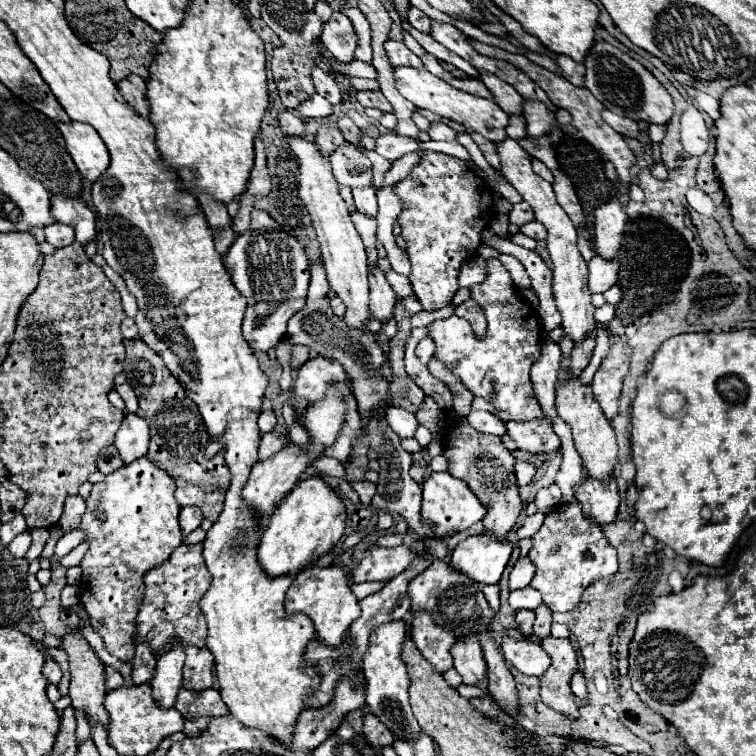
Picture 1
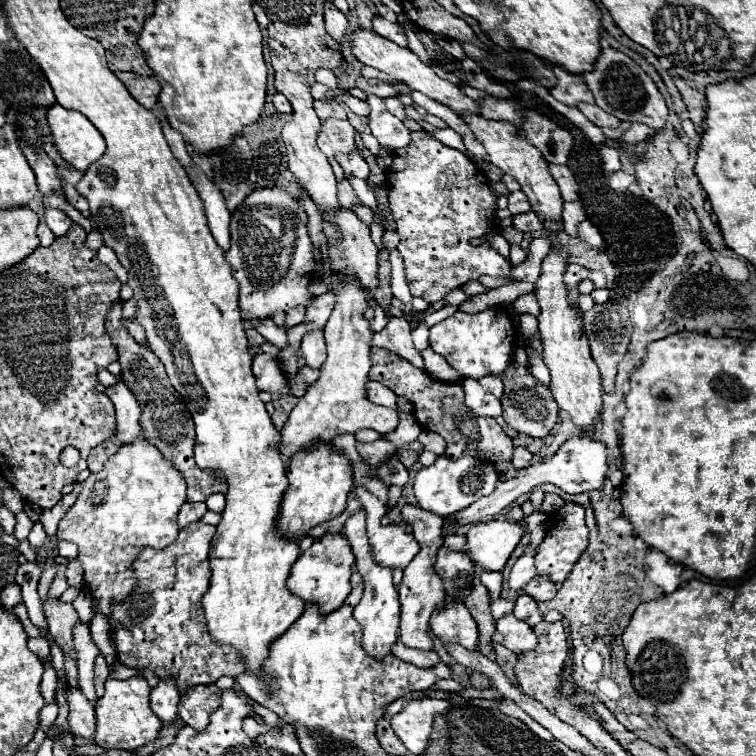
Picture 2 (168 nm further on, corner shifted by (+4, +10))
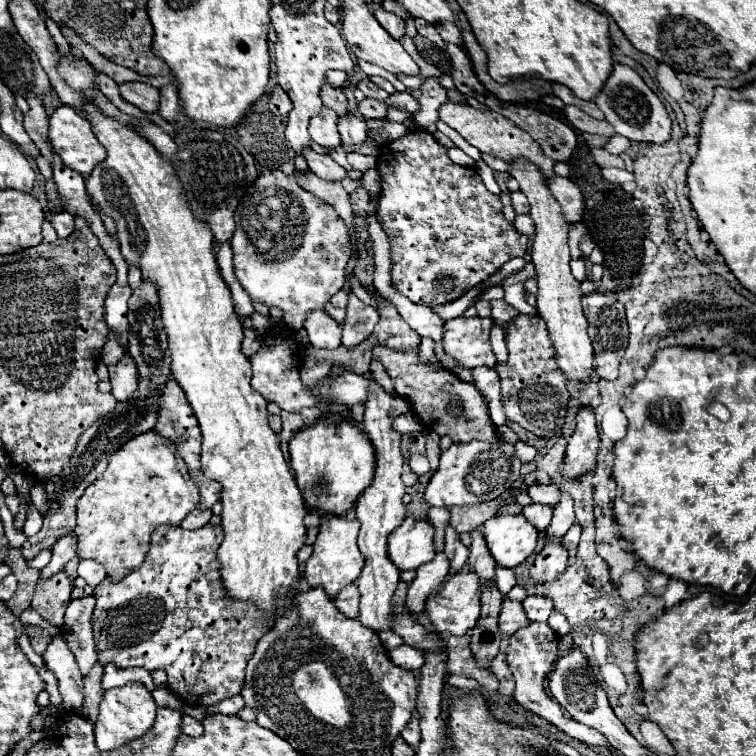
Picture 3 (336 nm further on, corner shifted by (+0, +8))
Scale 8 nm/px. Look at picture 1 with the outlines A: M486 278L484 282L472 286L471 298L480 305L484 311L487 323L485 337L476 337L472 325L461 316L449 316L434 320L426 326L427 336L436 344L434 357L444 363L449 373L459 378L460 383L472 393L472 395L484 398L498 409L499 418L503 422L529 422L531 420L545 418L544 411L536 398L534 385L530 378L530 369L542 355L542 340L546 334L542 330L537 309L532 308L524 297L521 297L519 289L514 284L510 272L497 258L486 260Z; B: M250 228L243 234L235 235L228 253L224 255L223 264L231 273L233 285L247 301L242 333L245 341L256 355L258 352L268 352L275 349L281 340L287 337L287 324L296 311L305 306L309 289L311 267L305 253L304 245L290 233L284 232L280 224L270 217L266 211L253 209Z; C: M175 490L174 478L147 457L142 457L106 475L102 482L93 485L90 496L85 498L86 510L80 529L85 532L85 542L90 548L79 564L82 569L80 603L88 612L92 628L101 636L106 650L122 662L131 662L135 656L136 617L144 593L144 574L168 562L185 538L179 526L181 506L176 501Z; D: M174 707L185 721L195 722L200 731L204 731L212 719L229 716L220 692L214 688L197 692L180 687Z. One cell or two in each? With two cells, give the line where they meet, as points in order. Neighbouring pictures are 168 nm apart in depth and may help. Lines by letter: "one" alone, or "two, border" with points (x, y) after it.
A: one
B: one
C: one
D: one

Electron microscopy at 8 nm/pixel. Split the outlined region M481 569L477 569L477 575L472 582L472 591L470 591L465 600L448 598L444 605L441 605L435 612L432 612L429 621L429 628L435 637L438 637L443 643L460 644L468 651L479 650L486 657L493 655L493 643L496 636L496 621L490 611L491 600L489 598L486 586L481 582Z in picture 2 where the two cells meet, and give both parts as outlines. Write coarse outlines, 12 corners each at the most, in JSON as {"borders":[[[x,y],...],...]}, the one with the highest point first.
{"borders":[[[477,569],[463,604],[478,627],[479,647],[493,655],[496,621],[488,590]],[[448,598],[429,628],[443,643],[479,647],[478,627],[463,601]]]}

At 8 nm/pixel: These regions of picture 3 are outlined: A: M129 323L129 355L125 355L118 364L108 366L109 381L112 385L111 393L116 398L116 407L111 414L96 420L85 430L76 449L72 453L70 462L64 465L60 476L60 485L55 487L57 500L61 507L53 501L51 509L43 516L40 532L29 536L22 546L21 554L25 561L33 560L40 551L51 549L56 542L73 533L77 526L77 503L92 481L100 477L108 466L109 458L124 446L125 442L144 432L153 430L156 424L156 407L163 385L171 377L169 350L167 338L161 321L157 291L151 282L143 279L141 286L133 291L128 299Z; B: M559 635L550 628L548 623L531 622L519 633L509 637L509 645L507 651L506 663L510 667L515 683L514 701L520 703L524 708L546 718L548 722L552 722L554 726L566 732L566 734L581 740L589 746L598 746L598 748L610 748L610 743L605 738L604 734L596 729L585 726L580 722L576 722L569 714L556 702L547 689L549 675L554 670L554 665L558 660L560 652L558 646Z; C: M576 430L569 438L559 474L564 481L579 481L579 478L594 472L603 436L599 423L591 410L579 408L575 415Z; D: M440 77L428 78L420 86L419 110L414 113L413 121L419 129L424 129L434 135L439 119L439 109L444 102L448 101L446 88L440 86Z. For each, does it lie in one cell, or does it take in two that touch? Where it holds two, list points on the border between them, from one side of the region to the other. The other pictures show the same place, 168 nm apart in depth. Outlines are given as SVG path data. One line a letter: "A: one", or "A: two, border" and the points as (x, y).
A: two, border (129, 355), (137, 369), (137, 389), (130, 401), (117, 403)
B: one
C: one
D: one

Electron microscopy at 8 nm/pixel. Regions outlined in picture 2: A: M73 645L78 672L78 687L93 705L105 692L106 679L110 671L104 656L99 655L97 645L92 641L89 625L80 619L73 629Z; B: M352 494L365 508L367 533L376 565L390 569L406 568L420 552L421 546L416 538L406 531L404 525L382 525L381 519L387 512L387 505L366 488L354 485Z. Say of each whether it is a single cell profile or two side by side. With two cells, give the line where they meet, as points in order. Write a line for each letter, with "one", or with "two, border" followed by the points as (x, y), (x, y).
A: two, border (98, 654), (94, 661), (92, 678), (97, 698)
B: one

